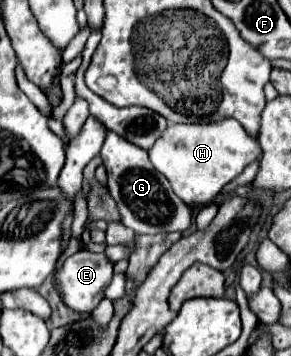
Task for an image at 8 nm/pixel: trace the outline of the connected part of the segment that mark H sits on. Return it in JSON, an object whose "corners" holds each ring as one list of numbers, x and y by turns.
{"corners":[[220,119,216,123,168,123,166,131,148,149,150,163,170,181,172,191,184,201,206,205,216,199,220,189,238,177,244,167,262,157,256,137,250,137,236,119]]}

